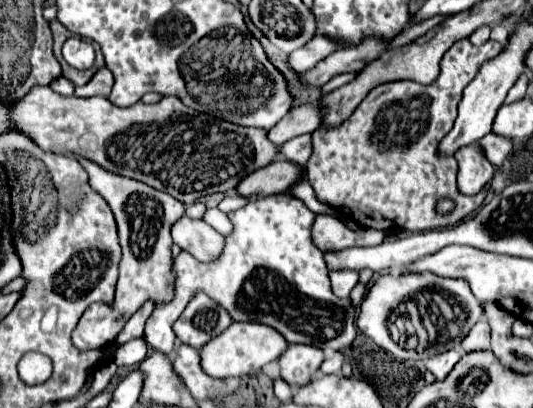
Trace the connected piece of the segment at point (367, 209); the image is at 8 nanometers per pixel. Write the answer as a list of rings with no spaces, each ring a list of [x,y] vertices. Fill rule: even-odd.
[[[469,39],[457,41],[441,59],[441,67],[451,67],[451,71],[441,71],[431,85],[421,85],[415,81],[393,81],[375,87],[355,109],[355,113],[343,121],[339,127],[319,127],[313,131],[313,155],[307,163],[309,183],[315,189],[315,195],[321,203],[327,203],[339,209],[341,215],[351,217],[361,227],[375,229],[397,229],[405,227],[407,231],[429,231],[439,227],[451,227],[463,221],[467,215],[477,211],[485,201],[485,191],[477,195],[463,195],[457,187],[457,161],[453,157],[439,155],[439,143],[447,131],[451,131],[457,117],[457,103],[465,85],[477,75],[483,61],[495,57],[503,49],[497,41],[487,41],[481,47],[473,47]],[[441,197],[449,197],[457,203],[455,211],[449,215],[437,215],[435,203]]]

